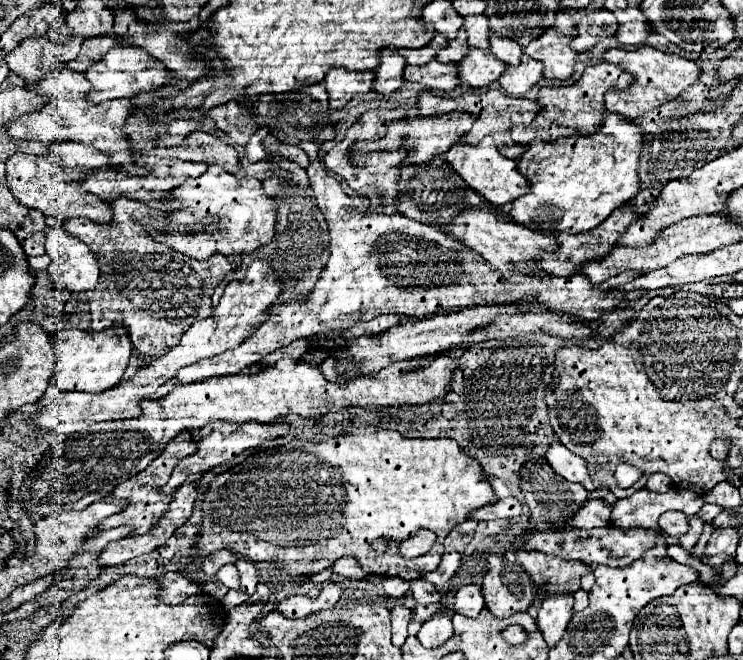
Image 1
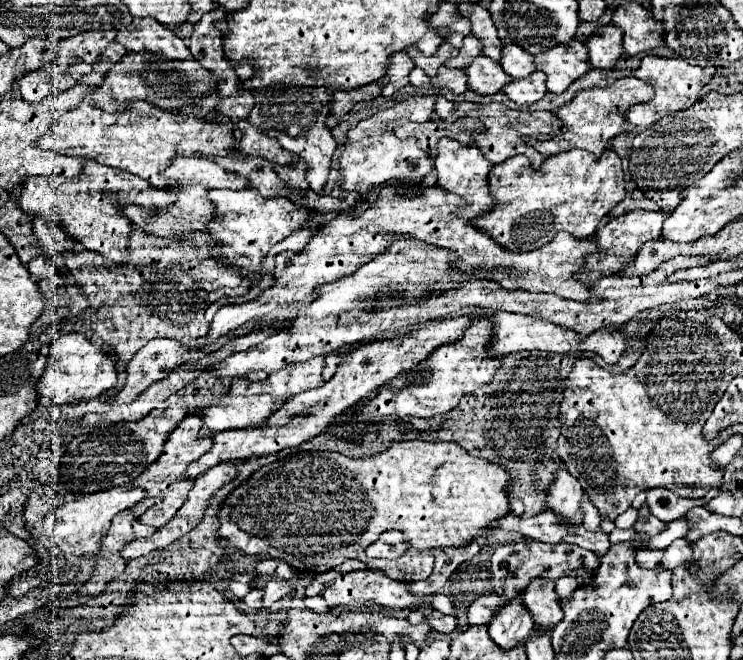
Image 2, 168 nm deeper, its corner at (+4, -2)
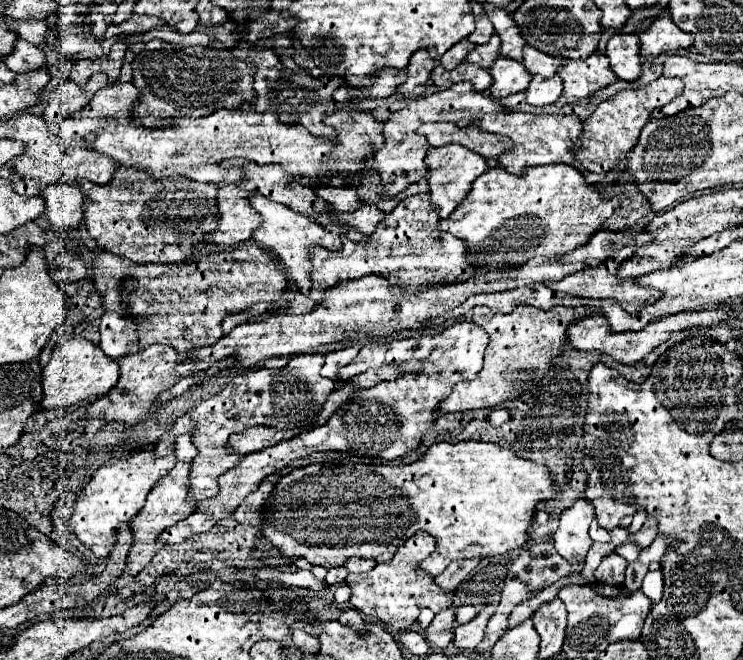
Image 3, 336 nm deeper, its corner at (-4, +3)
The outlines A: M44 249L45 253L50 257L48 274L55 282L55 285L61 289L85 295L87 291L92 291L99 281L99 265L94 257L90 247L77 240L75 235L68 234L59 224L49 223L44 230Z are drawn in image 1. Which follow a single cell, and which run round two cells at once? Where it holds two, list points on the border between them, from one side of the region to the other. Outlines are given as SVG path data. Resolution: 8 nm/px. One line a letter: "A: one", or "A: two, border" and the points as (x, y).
A: one

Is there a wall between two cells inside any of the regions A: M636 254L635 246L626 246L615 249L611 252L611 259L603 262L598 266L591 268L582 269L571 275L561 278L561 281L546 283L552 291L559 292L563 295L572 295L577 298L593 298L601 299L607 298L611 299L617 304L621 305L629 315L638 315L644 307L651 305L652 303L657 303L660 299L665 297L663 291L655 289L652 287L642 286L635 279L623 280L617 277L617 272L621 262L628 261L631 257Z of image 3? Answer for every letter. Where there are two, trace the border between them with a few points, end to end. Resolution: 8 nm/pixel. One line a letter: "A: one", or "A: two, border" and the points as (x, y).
A: one

